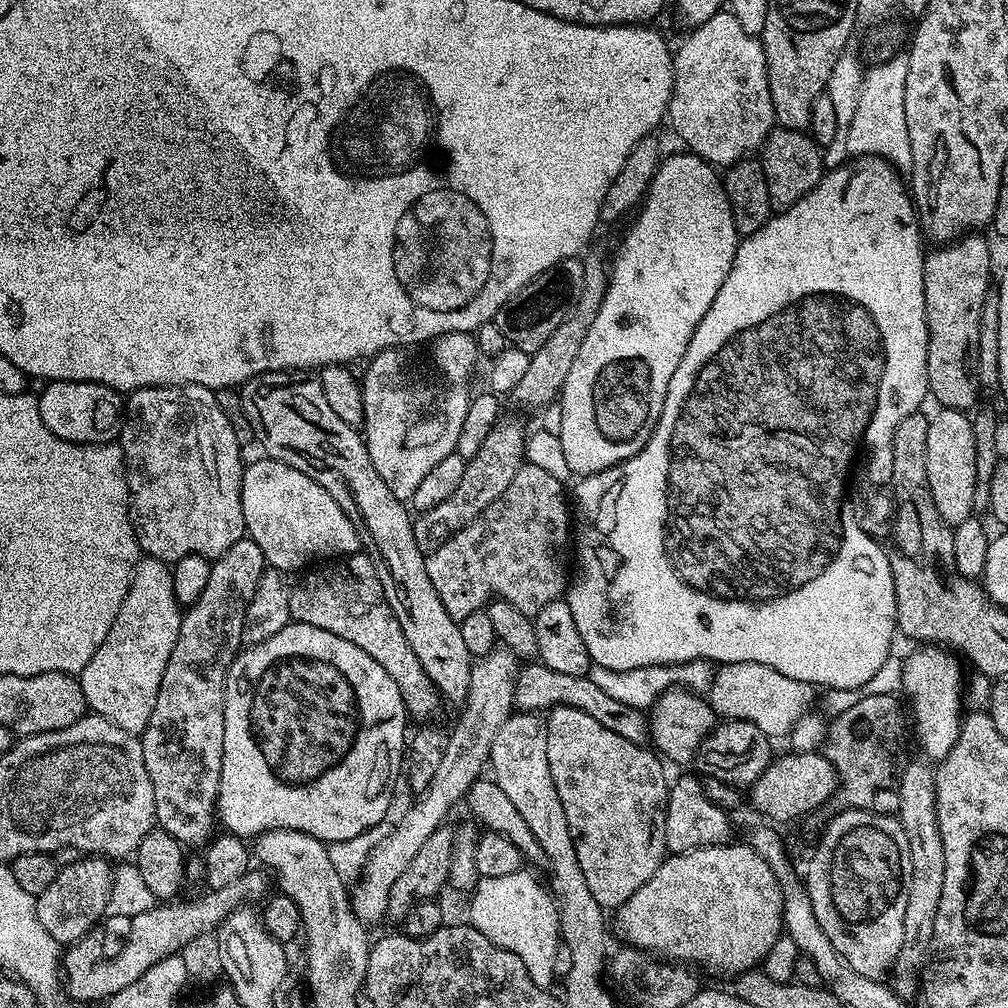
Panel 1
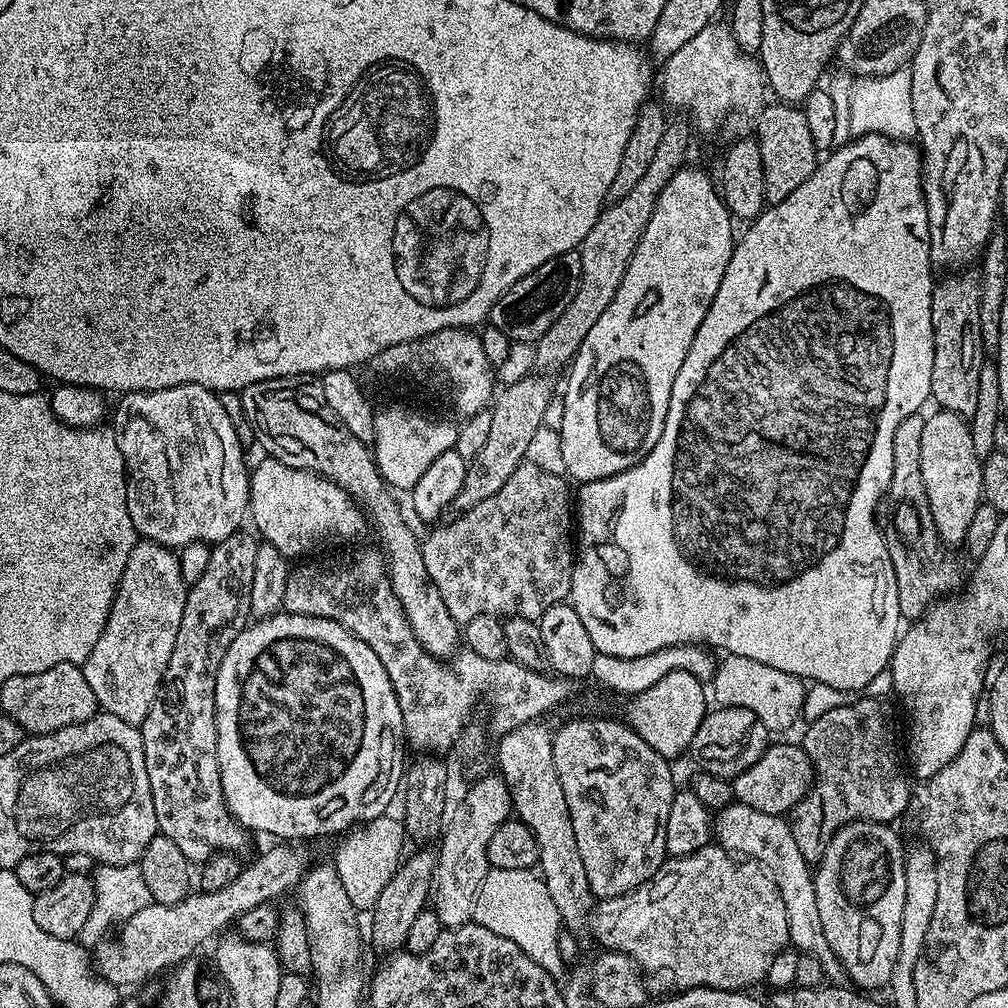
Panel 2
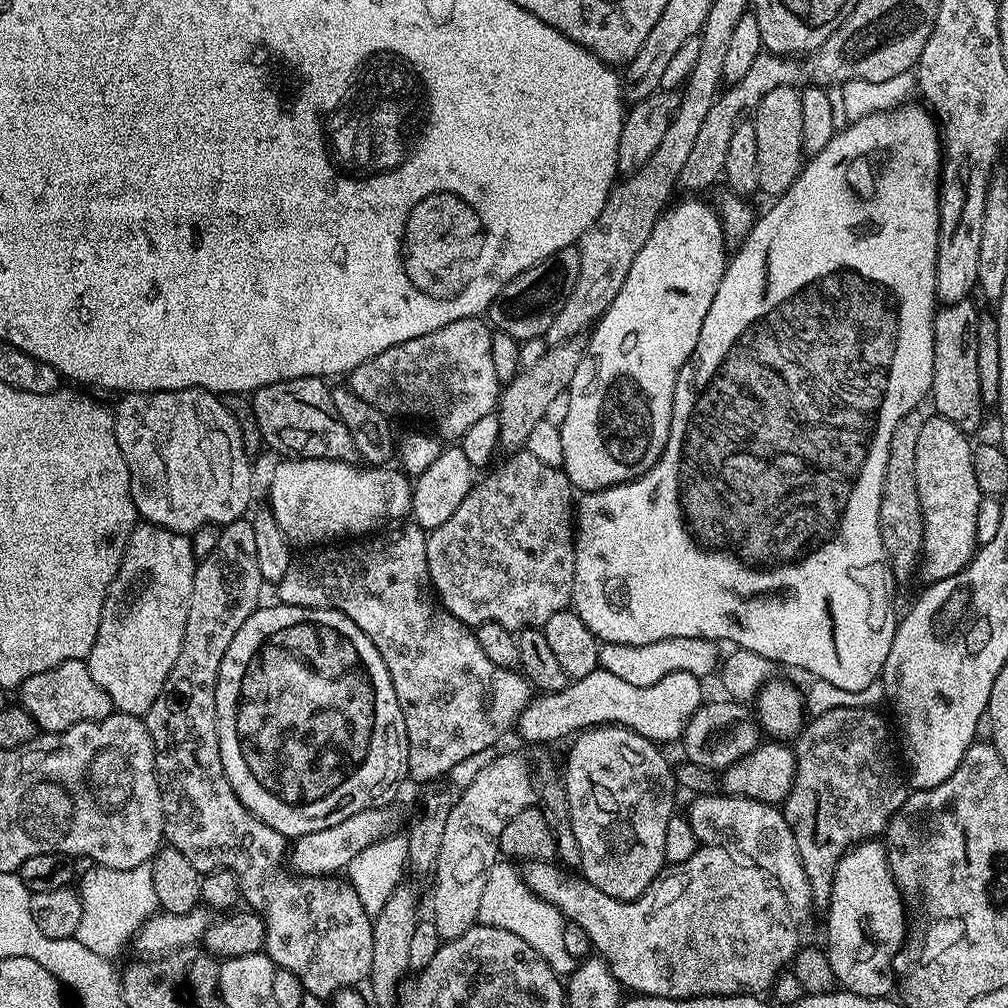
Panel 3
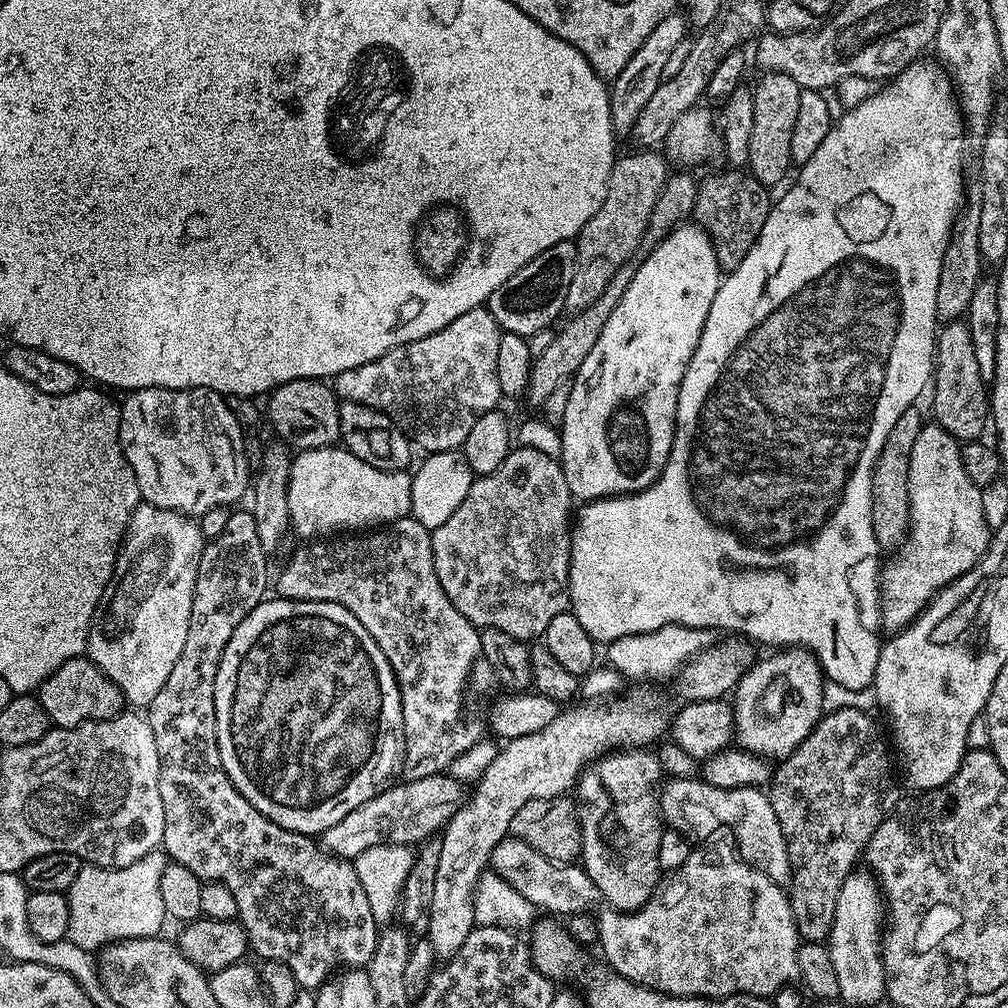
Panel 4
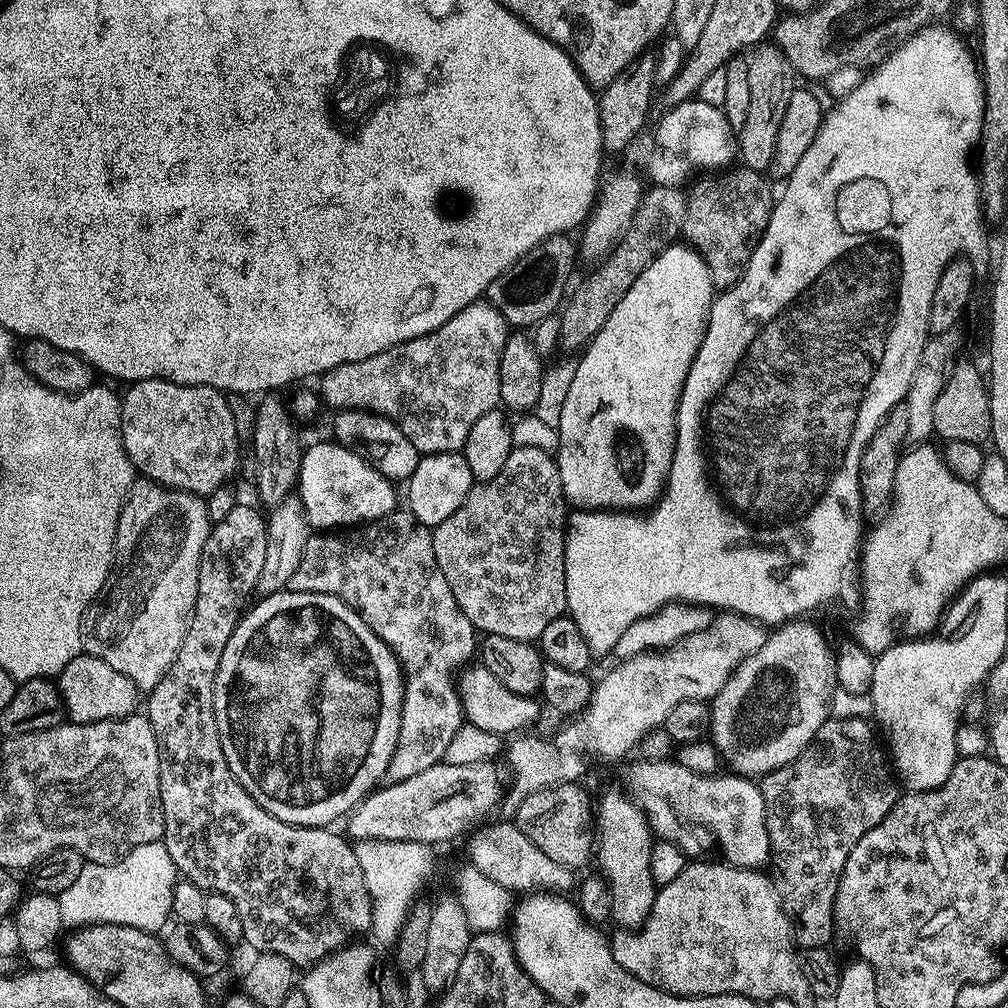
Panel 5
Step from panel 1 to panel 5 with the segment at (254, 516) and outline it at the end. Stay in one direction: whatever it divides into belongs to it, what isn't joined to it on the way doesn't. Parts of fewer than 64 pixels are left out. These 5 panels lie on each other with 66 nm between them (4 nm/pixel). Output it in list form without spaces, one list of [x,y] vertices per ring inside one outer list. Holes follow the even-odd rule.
[[[312,444],[303,449],[302,503],[312,530],[344,530],[374,520],[381,520],[397,511],[397,485],[386,479],[361,453],[343,444]]]

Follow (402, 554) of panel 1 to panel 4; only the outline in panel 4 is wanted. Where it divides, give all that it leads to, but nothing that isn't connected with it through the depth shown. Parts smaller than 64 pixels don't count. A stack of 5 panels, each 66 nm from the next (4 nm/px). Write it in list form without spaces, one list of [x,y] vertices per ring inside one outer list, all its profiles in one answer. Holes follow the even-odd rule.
[[[295,380],[278,386],[267,397],[266,420],[289,449],[330,448],[340,440],[340,405],[335,391],[319,380]]]

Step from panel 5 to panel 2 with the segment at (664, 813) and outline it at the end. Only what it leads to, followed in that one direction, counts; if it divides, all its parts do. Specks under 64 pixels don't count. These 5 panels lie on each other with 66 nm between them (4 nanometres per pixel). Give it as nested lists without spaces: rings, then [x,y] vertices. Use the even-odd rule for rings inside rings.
[[[733,802],[715,813],[714,840],[727,852],[755,860],[771,875],[772,881],[778,886],[778,894],[782,894],[782,902],[786,905],[789,945],[799,955],[814,958],[818,966],[822,966],[825,981],[836,986],[847,985],[848,971],[834,954],[830,942],[826,942],[822,918],[818,915],[814,872],[806,858],[802,858],[798,842],[794,842],[791,823],[784,816],[762,814],[762,810],[750,810],[750,806]]]

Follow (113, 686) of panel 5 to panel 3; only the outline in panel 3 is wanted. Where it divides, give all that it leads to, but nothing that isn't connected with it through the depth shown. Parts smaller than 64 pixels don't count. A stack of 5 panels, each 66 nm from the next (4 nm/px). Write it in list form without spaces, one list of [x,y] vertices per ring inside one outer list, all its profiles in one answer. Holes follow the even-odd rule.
[[[67,660],[42,674],[26,678],[19,686],[18,695],[19,707],[25,708],[34,718],[41,733],[64,732],[75,724],[111,716],[114,711],[110,696],[90,678],[88,665],[82,660]]]

